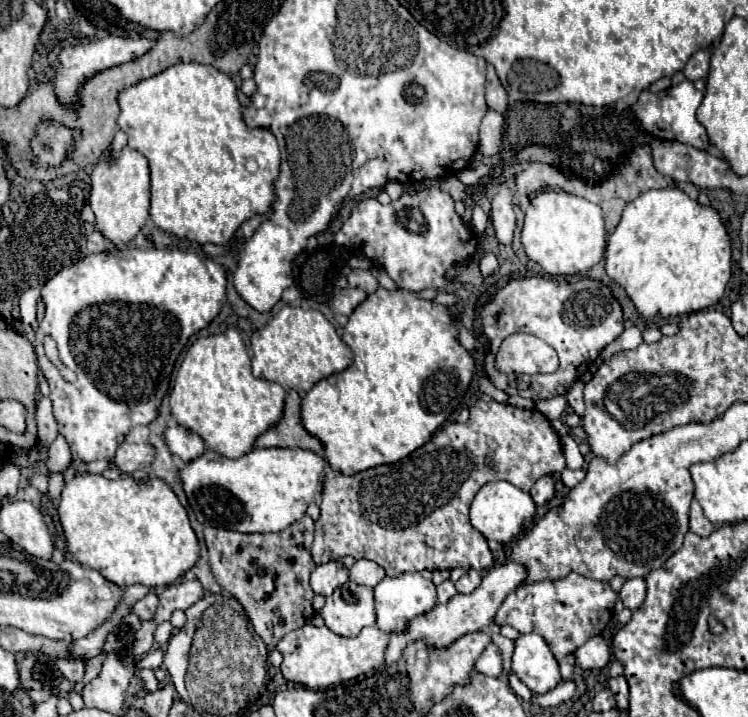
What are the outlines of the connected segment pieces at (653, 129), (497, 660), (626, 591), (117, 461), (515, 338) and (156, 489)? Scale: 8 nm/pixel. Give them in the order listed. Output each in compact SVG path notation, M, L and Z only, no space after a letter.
M683 80L681 84L677 86L671 86L663 92L641 92L637 104L633 106L639 122L643 124L643 128L647 132L651 132L653 136L657 138L665 138L665 140L679 140L683 144L689 144L689 146L695 146L699 150L705 150L709 148L709 138L707 138L707 132L705 128L697 122L695 118L695 110L699 108L703 100L703 94L693 86L693 82L689 80Z
M489 644L483 654L479 656L479 660L475 662L475 670L485 674L485 676L499 676L501 674L501 666L503 666L503 660L501 660L501 652L497 648L497 644Z
M629 578L623 584L623 588L619 592L619 598L625 604L625 608L637 610L645 600L645 580L643 578Z
M123 442L117 448L117 454L113 458L113 466L123 472L123 474L131 474L135 470L147 468L153 462L155 450L151 444L127 444Z
M511 334L499 346L495 368L503 374L539 374L555 372L559 368L559 360L555 350L543 340L529 334Z
M75 474L71 480L65 482L57 512L67 540L67 550L73 560L97 570L103 578L121 588L133 584L143 584L151 588L169 586L177 582L181 574L191 570L199 560L199 544L189 524L187 512L177 496L171 492L171 488L159 478L135 482L133 478L107 480L99 474Z

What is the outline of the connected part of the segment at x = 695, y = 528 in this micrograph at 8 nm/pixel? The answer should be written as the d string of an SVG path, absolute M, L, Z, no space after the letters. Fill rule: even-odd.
M693 500L693 502L691 502L689 530L691 530L691 532L695 532L697 536L703 536L703 538L707 538L707 536L715 530L715 526L713 526L705 516L703 516L703 510L701 510L701 506L699 506L699 502L697 502L697 500Z

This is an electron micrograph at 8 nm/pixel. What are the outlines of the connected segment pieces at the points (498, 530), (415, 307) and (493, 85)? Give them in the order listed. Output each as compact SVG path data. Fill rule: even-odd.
M487 482L471 504L471 526L487 540L511 542L517 534L523 534L535 520L536 505L531 494L509 482Z
M379 288L369 294L349 316L341 340L351 348L353 364L343 372L319 380L303 394L301 424L325 446L323 458L329 468L343 472L345 476L379 464L399 462L415 448L427 444L433 432L451 416L453 408L459 406L473 378L475 362L457 340L457 322L449 316L445 306L437 306L431 300L419 300L415 292L389 292Z
M487 64L487 106L501 114L507 110L507 92L501 86L495 68L491 64Z

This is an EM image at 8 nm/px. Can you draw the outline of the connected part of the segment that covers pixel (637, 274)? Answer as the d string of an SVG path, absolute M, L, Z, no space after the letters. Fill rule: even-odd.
M679 188L649 190L629 202L621 222L607 236L605 250L607 276L627 292L643 318L661 316L667 320L671 316L687 316L705 310L723 298L731 278L731 244L719 214L713 208L699 206Z

